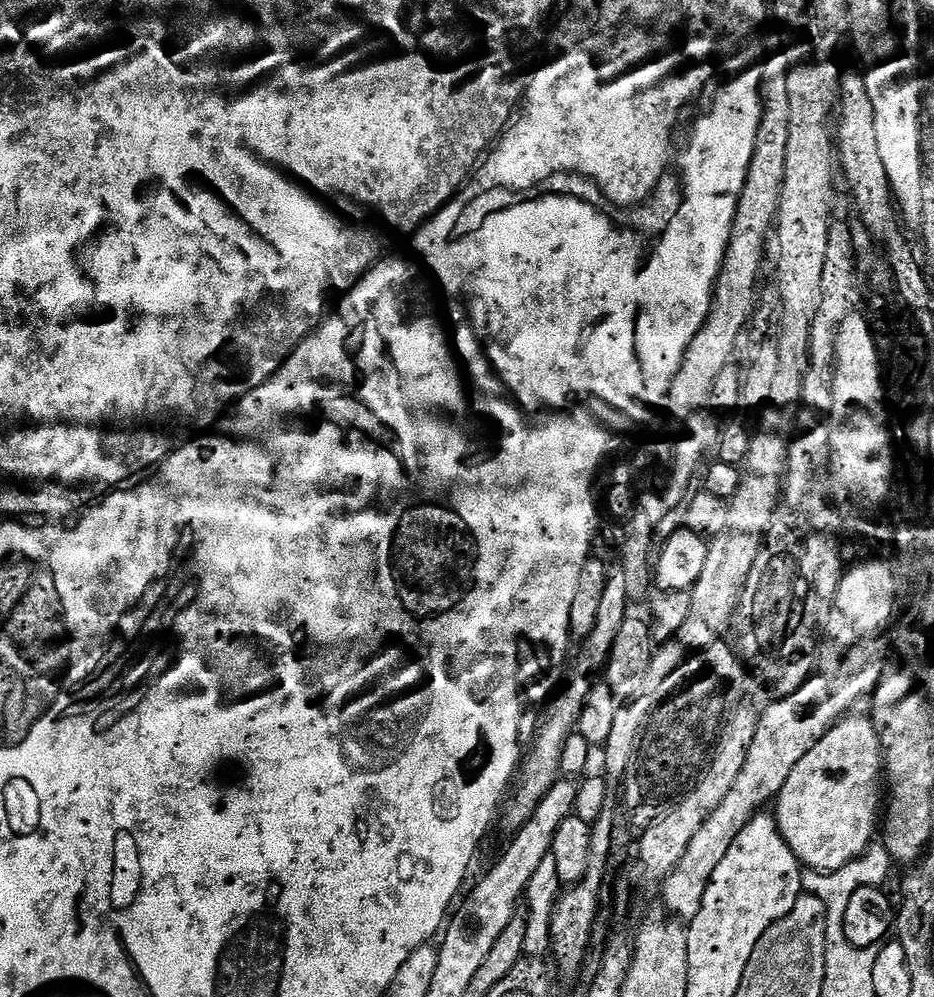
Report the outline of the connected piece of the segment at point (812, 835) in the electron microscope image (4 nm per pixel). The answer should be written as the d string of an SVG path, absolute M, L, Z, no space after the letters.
M852 714L835 724L790 770L786 786L774 801L776 825L784 841L794 850L805 869L833 872L858 858L873 843L878 832L878 813L882 808L882 753L880 739L867 715Z

